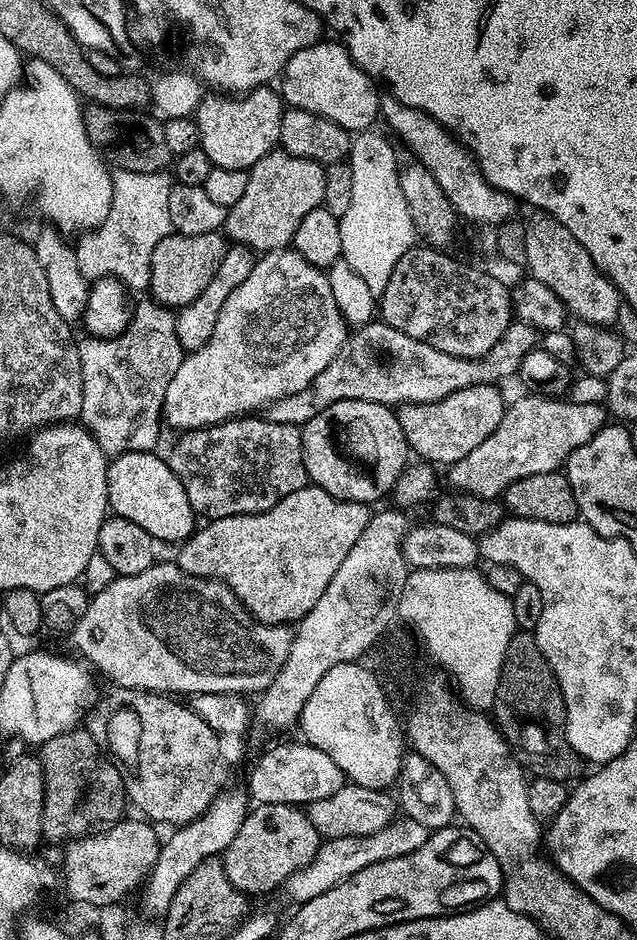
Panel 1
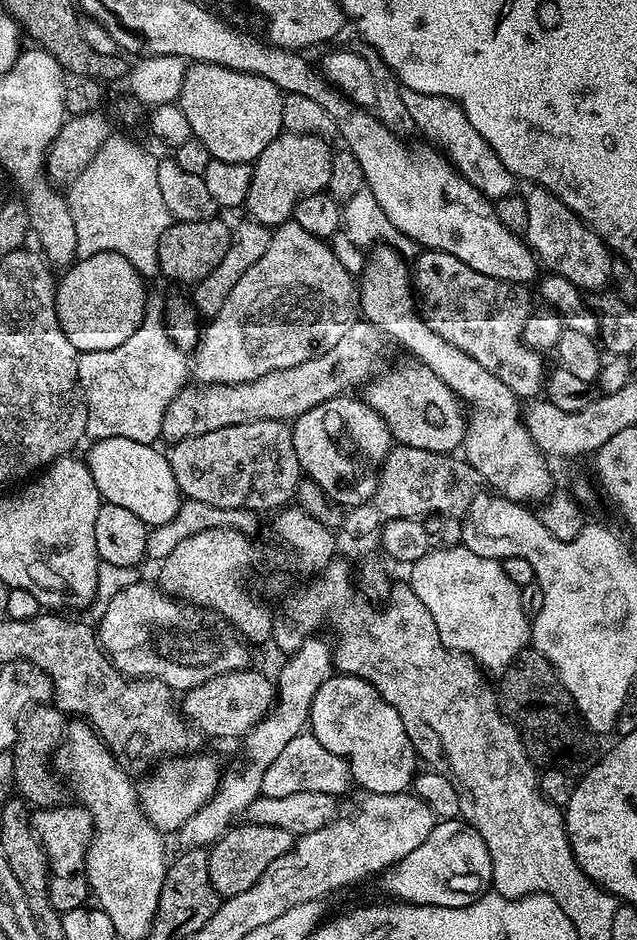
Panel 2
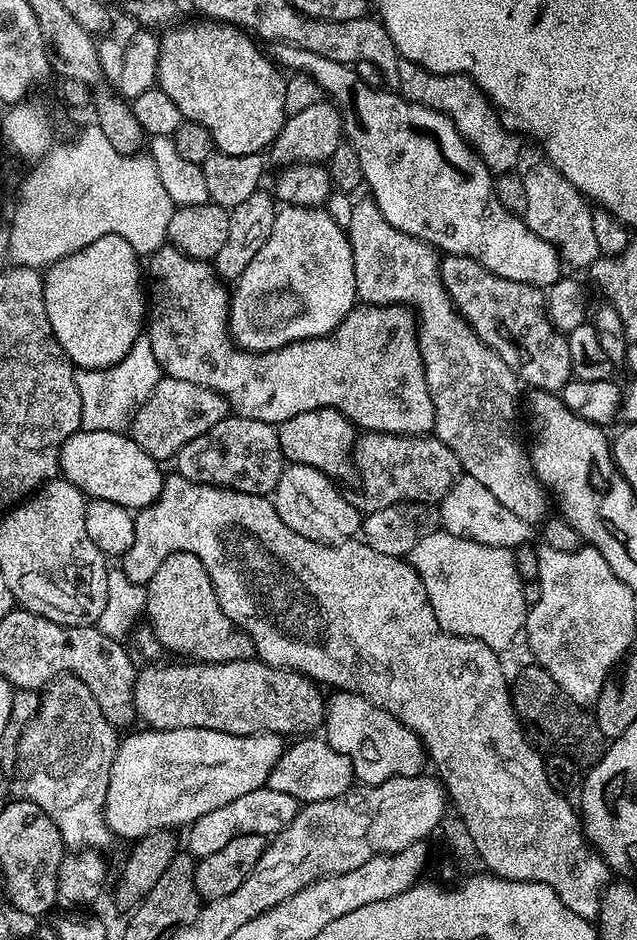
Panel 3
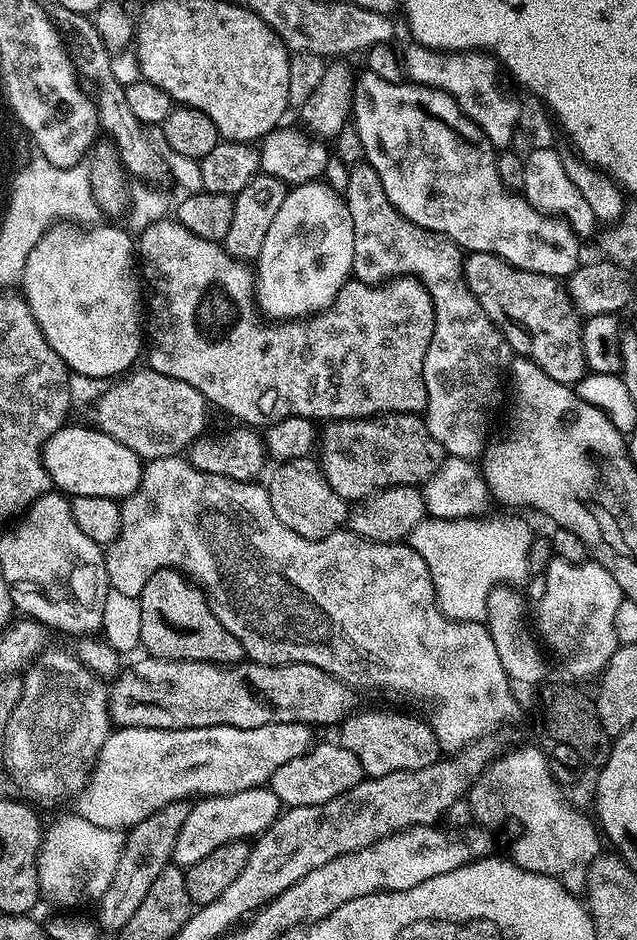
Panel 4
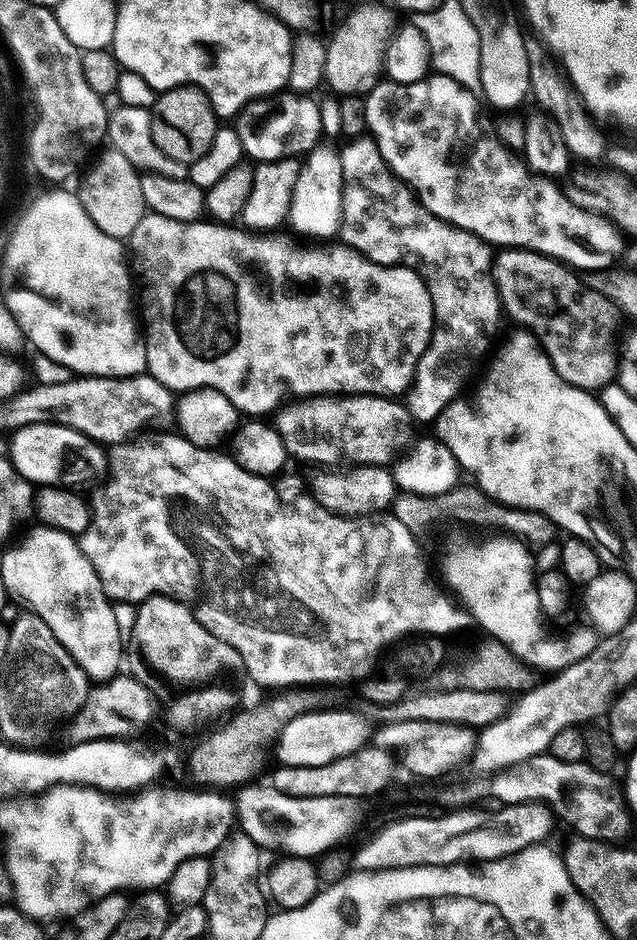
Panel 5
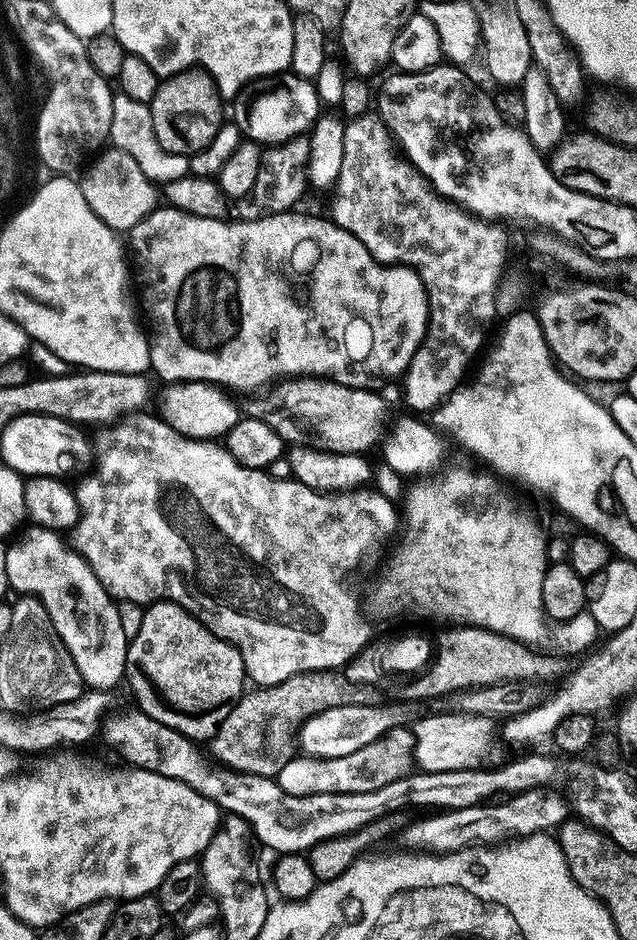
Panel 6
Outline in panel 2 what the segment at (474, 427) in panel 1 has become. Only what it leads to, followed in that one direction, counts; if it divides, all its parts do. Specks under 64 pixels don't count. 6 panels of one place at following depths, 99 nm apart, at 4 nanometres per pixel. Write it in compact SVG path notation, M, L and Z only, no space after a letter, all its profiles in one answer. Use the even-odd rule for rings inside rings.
M419 362L411 363L400 364L396 369L392 368L388 373L385 371L369 380L366 385L366 402L380 415L382 422L386 422L396 444L414 446L418 450L431 452L455 453L464 443L464 431L468 425L465 405L456 397L454 390L450 390L450 386L446 386L446 382L442 382L442 378L434 374L434 370Z

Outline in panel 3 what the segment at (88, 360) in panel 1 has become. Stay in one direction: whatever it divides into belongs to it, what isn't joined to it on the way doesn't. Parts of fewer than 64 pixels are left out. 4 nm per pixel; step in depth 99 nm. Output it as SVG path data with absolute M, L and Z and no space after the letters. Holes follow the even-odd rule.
M146 336L137 339L130 351L112 367L79 369L75 376L75 385L78 386L78 394L82 401L81 431L125 431L137 409L144 404L160 379L162 373L158 360Z

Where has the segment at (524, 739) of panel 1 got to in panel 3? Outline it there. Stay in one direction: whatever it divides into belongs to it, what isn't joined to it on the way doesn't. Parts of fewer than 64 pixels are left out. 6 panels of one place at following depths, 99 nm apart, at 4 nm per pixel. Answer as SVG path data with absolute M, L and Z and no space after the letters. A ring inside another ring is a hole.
M531 666L520 672L520 677L514 680L510 691L512 693L512 708L520 720L529 741L541 753L553 756L565 756L581 766L591 766L604 757L606 738L602 730L598 730L595 715L585 705L574 702L550 678L545 668Z

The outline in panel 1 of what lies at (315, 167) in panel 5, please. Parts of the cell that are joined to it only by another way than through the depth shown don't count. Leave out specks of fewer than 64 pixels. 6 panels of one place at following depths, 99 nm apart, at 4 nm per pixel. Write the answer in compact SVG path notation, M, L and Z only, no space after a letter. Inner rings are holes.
M291 247L265 252L250 270L246 282L226 298L226 306L222 306L222 314L218 314L218 322L214 322L210 342L197 352L187 353L174 378L170 379L163 423L180 432L191 432L193 428L211 428L225 420L259 413L259 408L260 411L267 409L275 400L306 390L306 386L330 366L349 335L349 325L344 323L338 302L334 302L325 269L310 266L310 262Z

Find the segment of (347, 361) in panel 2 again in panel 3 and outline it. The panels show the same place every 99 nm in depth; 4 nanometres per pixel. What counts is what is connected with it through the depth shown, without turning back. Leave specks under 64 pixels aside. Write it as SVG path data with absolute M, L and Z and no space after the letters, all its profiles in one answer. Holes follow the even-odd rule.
M170 376L160 379L144 404L137 409L130 423L130 435L134 442L138 442L138 446L142 446L142 450L146 450L146 454L158 462L171 461L182 450L182 446L186 446L186 442L206 434L210 426L228 415L228 402L217 392Z

